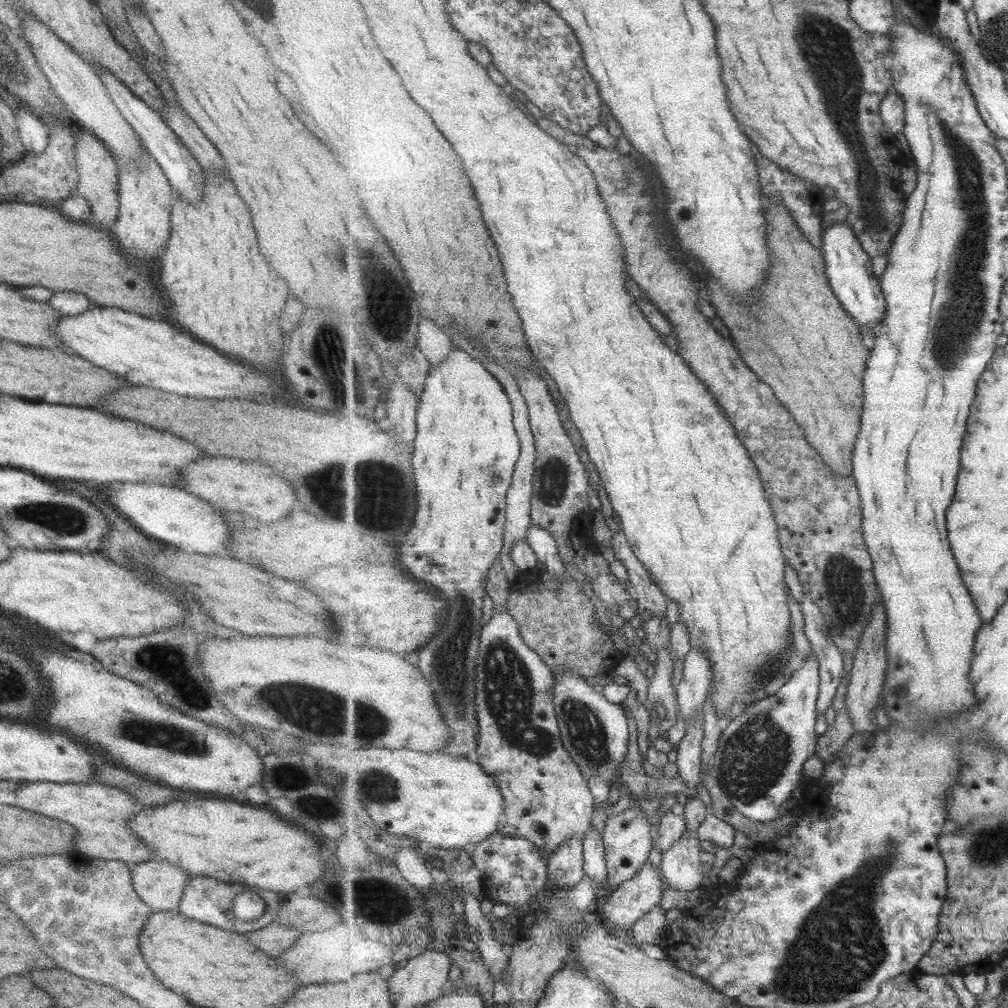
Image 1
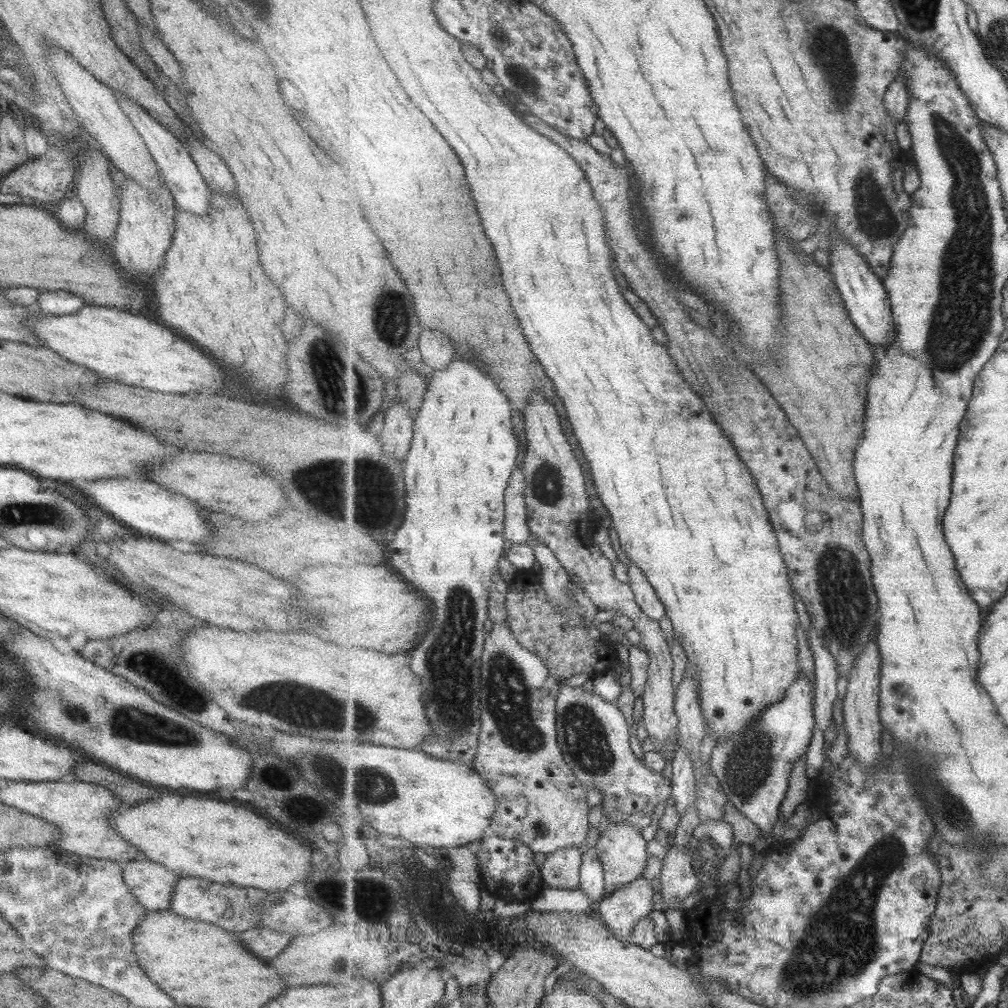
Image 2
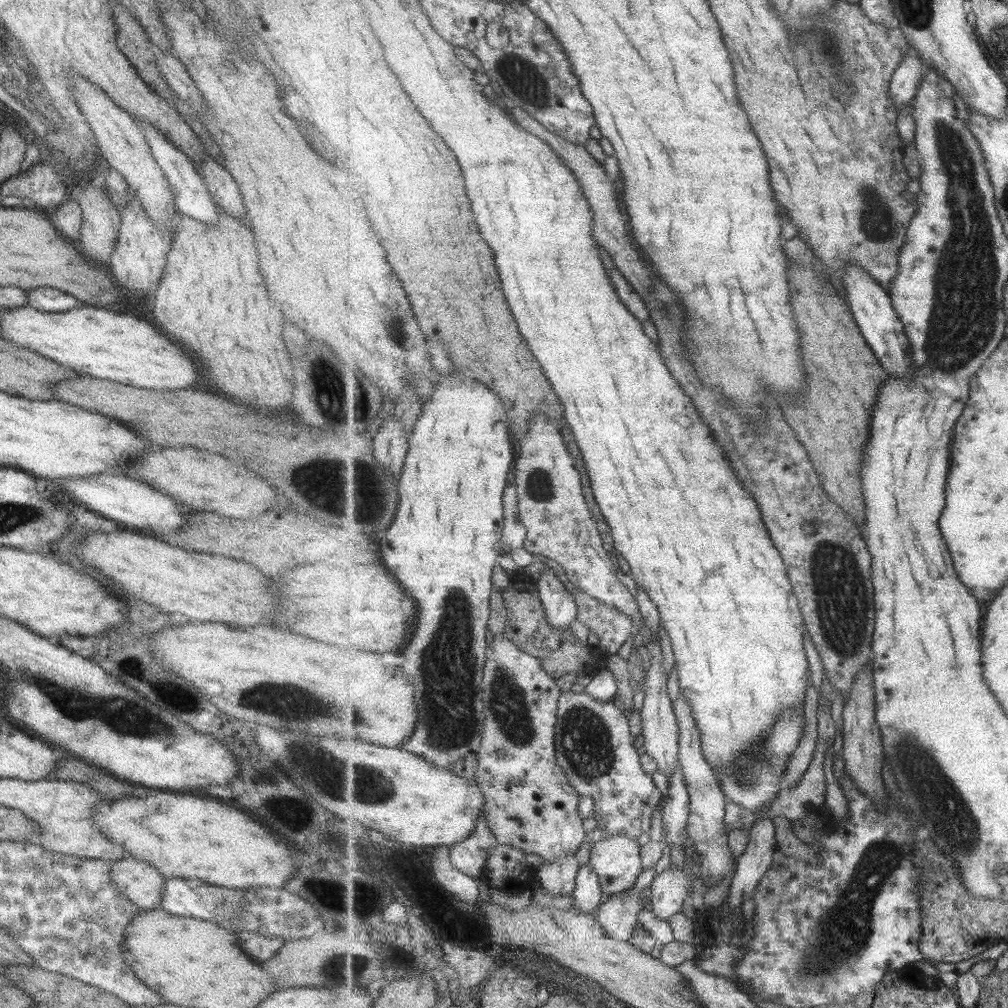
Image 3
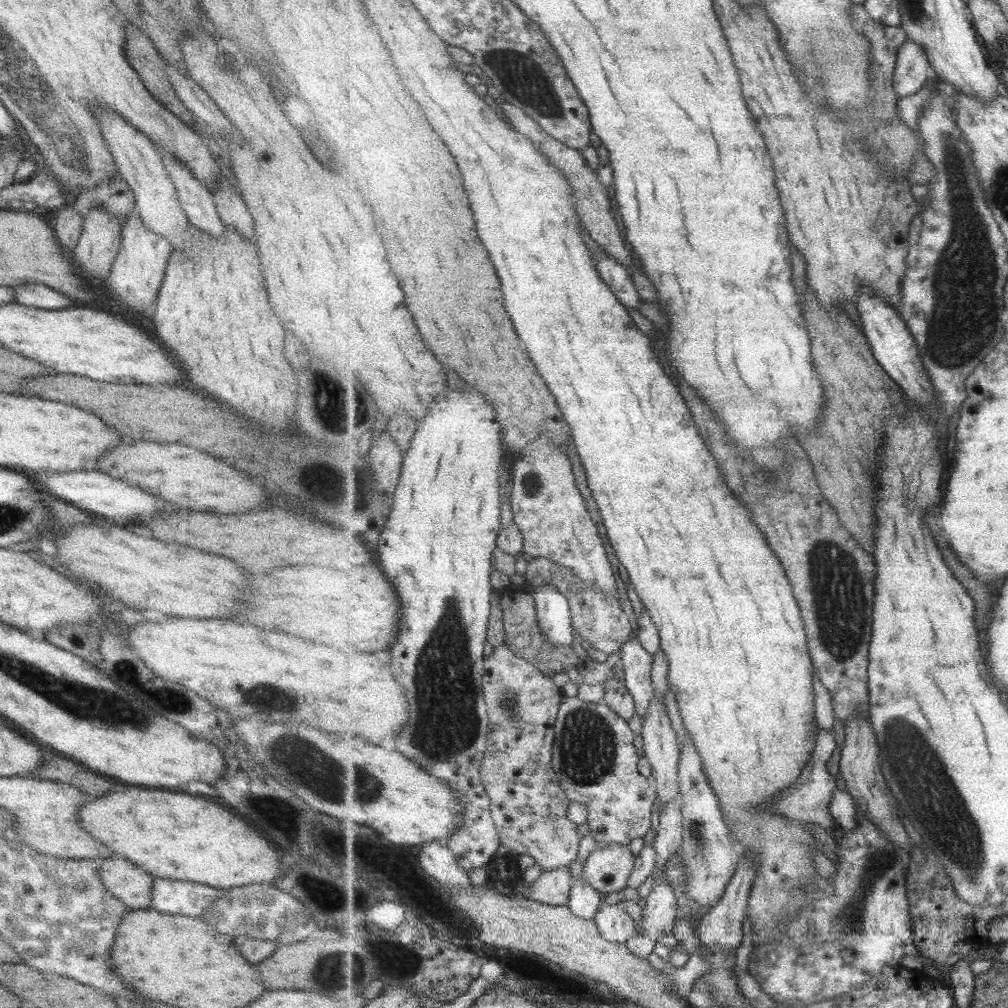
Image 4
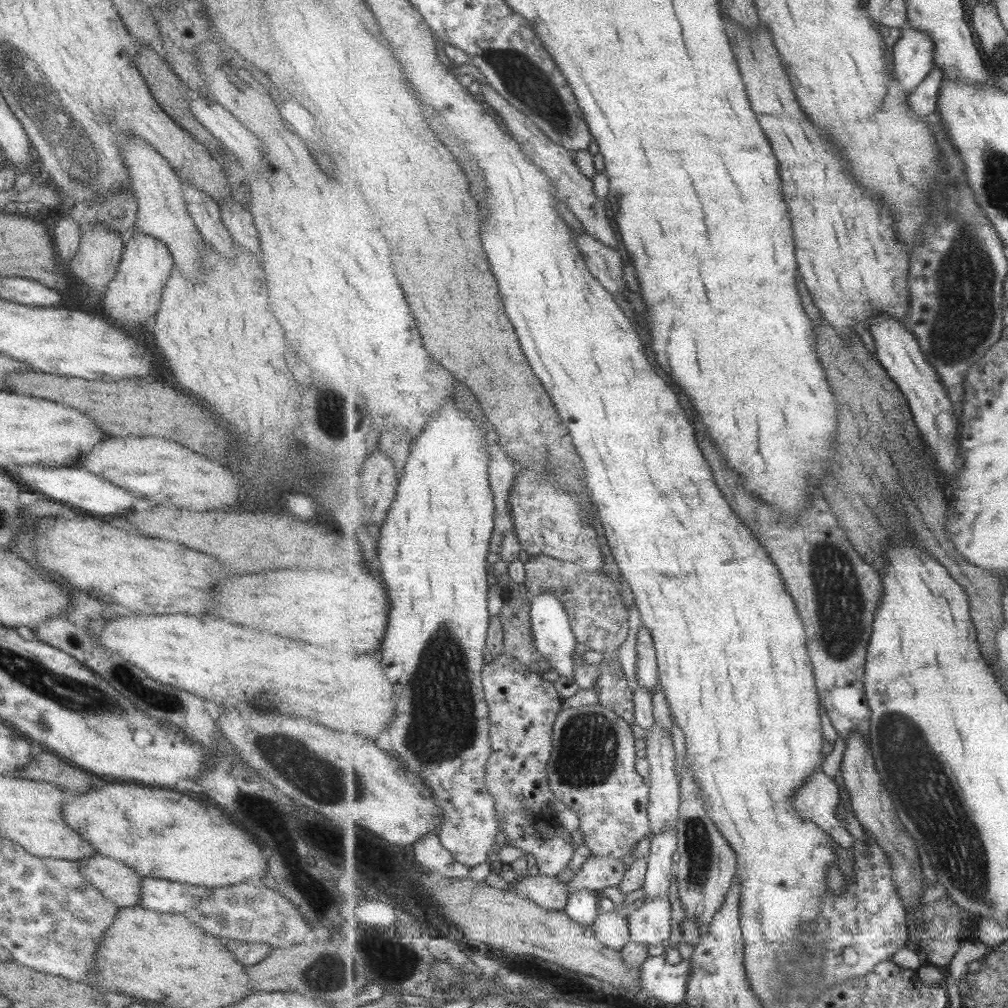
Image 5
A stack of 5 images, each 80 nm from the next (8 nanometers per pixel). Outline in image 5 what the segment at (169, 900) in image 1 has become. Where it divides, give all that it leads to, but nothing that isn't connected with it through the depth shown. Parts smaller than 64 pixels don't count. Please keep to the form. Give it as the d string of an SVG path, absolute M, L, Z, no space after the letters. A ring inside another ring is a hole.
M102 855L78 861L82 877L117 907L140 904L140 882L142 877L128 866Z

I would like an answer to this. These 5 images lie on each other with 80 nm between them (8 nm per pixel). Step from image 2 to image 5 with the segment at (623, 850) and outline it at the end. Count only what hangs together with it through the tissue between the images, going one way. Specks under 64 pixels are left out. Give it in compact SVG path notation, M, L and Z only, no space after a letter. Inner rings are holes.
M592 855L568 882L570 895L580 890L599 892L609 886L617 887L627 871L623 858L617 859L611 856L601 858Z

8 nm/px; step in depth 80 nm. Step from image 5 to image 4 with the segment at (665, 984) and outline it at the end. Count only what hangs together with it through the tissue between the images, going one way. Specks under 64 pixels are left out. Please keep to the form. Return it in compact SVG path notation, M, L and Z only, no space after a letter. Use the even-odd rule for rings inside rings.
M702 948L689 956L688 961L682 967L672 967L667 960L658 954L651 952L647 956L647 961L652 963L652 967L662 974L668 976L674 992L679 994L681 999L687 999L689 993L694 989L694 984L710 971L708 960L702 957Z

